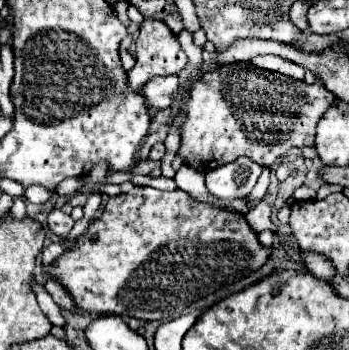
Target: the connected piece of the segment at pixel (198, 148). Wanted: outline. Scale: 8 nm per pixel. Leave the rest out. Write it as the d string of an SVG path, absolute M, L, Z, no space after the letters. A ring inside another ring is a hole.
M247 61L227 63L215 71L207 71L199 77L191 89L191 101L187 105L187 121L181 129L181 147L179 155L187 165L201 173L209 173L225 163L235 161L245 155L259 165L273 165L277 157L293 147L313 147L317 121L325 115L325 109L333 105L333 93L325 89L321 79L315 83L305 83L293 77L285 77L281 73L273 73L267 69L259 69Z

